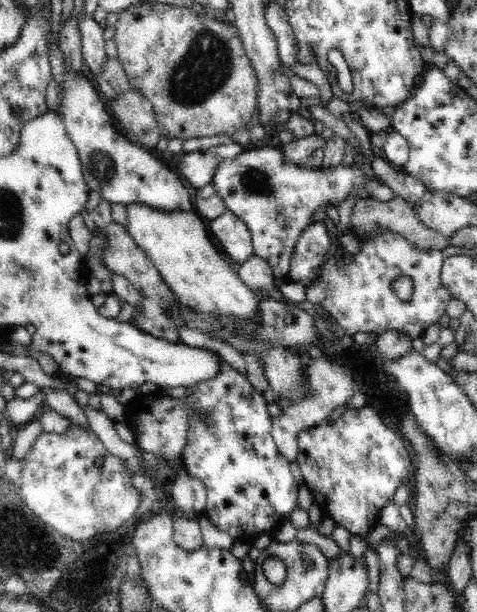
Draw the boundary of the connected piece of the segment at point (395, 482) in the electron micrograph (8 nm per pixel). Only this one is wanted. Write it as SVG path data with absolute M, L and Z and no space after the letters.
M371 405L357 409L346 408L345 413L334 424L325 420L320 426L306 429L297 436L297 464L304 476L303 484L308 485L313 493L315 510L329 516L338 526L346 528L351 536L359 536L364 540L377 524L381 508L392 500L399 484L403 484L409 476L413 477L411 472L415 469L415 454L410 451L407 440L398 432L387 428L381 420Z

